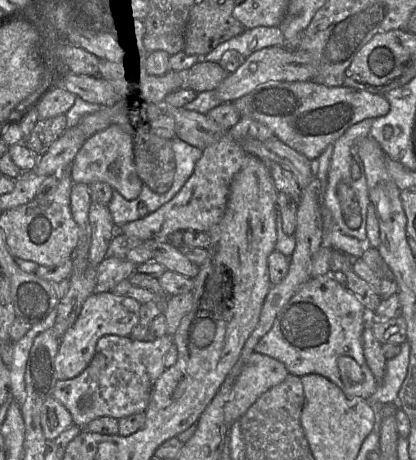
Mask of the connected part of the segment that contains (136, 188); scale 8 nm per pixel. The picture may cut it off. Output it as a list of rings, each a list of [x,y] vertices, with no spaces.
[[[113,123],[106,129],[86,139],[69,169],[73,184],[104,183],[126,200],[137,198],[142,190],[142,183],[137,177],[133,165],[129,131],[118,124]]]

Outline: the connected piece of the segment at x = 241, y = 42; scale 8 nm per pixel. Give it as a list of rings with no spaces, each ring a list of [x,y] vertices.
[[[259,26],[245,29],[241,34],[219,44],[206,55],[199,55],[199,62],[217,62],[228,50],[236,50],[246,58],[252,53],[271,46],[284,46],[285,36],[279,26]]]

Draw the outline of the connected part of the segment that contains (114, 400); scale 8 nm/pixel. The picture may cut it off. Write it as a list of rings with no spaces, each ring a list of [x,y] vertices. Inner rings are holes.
[[[169,335],[150,342],[133,340],[129,336],[102,336],[89,366],[77,377],[57,380],[53,396],[70,412],[73,424],[83,429],[99,417],[120,419],[143,413],[155,381],[166,369],[163,359],[173,344],[172,336]]]

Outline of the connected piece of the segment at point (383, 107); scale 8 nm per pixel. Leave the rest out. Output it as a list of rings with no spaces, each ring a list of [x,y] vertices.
[[[315,80],[267,82],[233,103],[242,117],[264,123],[276,138],[313,161],[349,127],[365,118],[384,116],[390,109],[383,95],[344,85],[330,87]]]

